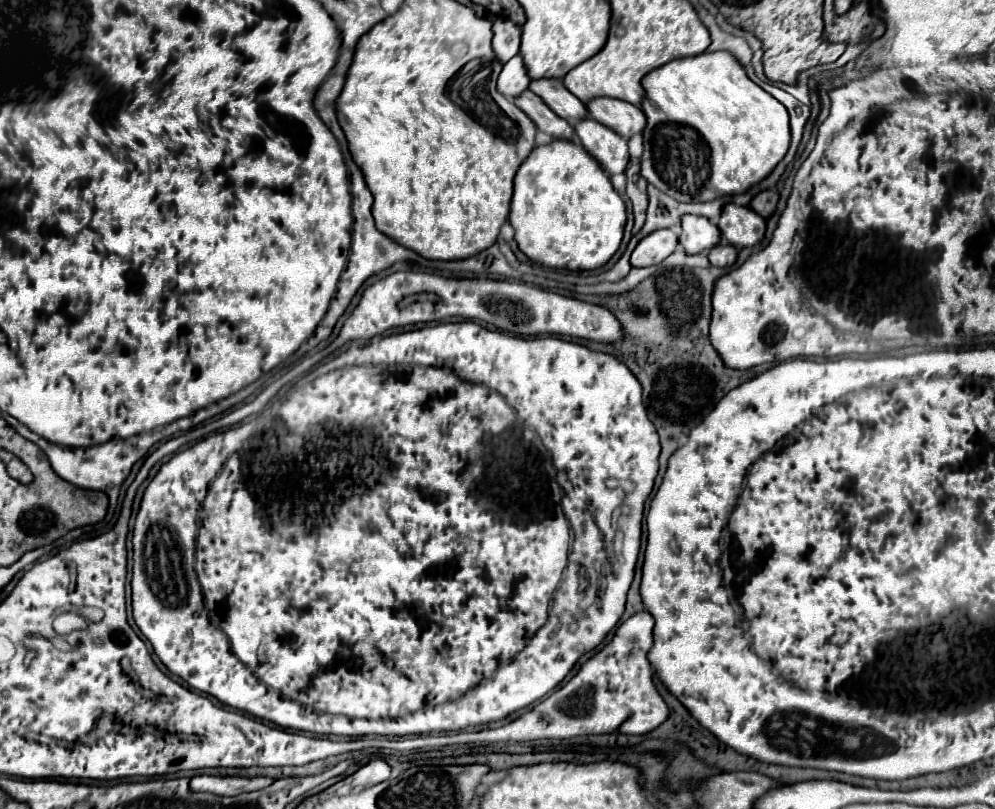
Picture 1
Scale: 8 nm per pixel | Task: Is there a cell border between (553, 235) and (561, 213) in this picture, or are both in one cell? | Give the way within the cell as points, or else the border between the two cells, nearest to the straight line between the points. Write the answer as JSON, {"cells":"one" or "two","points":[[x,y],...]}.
{"cells":"one","points":[[557,224]]}

